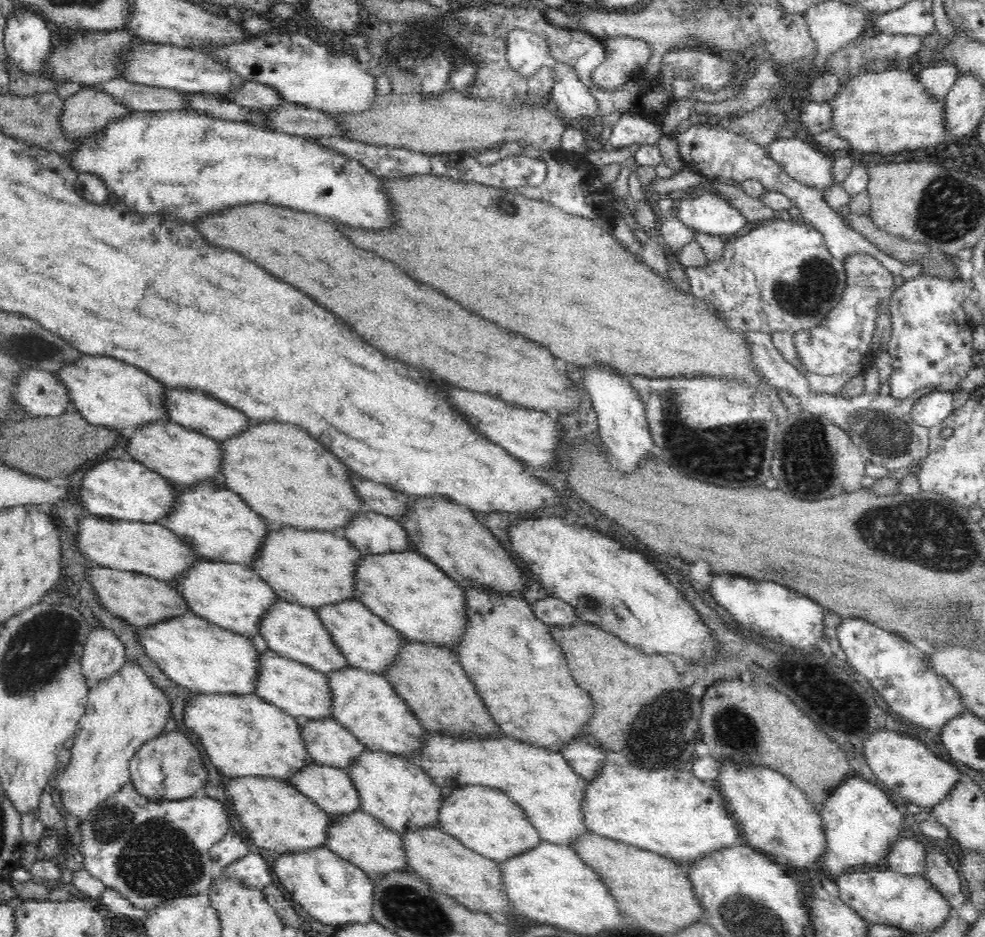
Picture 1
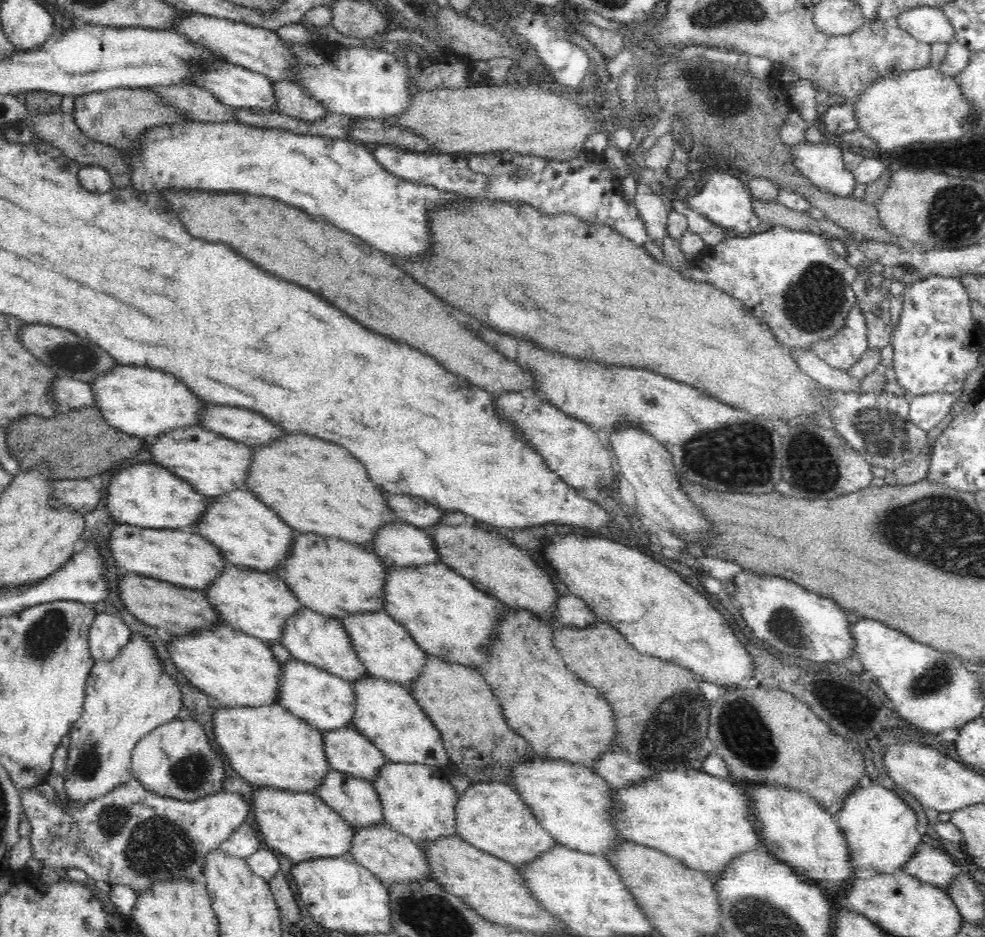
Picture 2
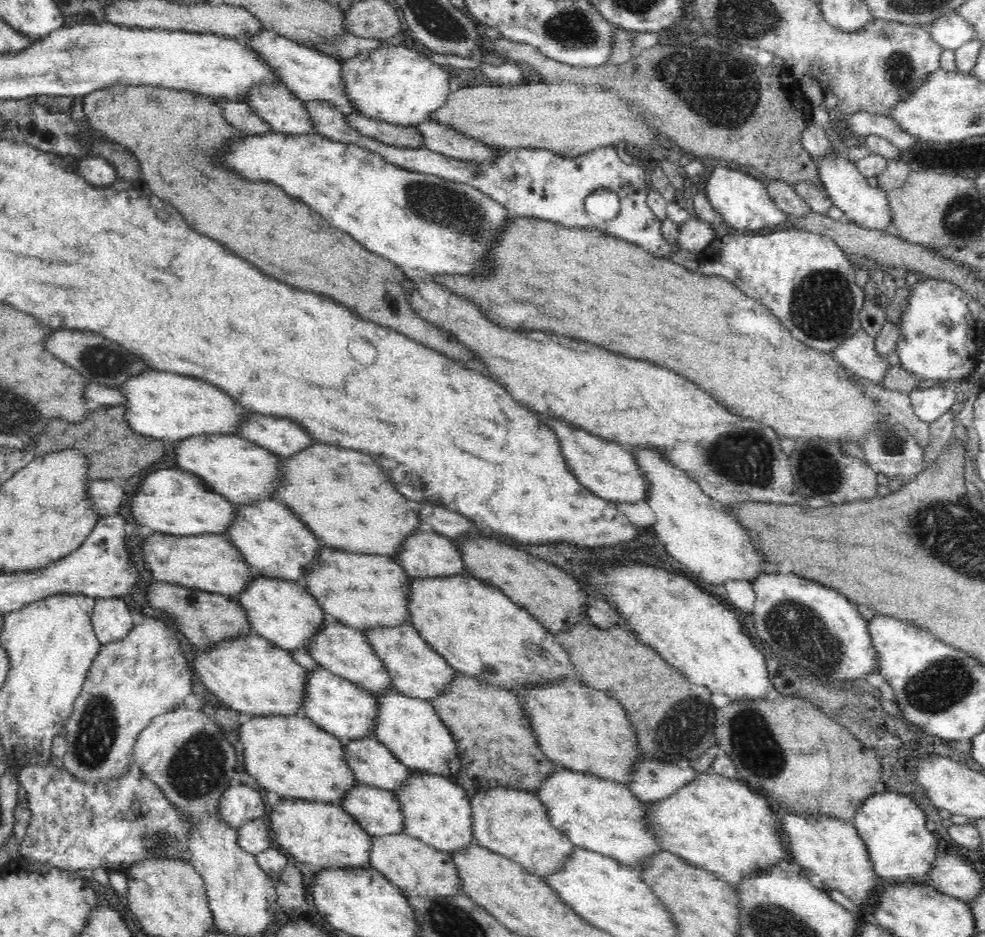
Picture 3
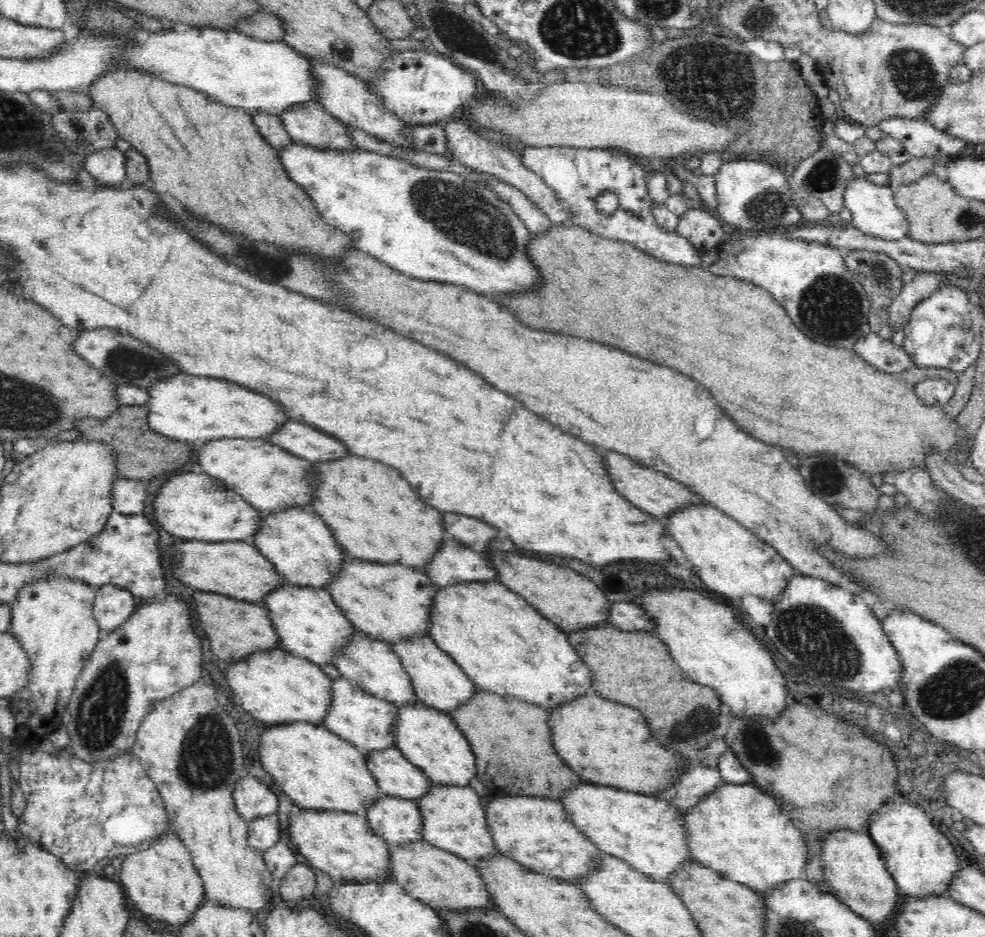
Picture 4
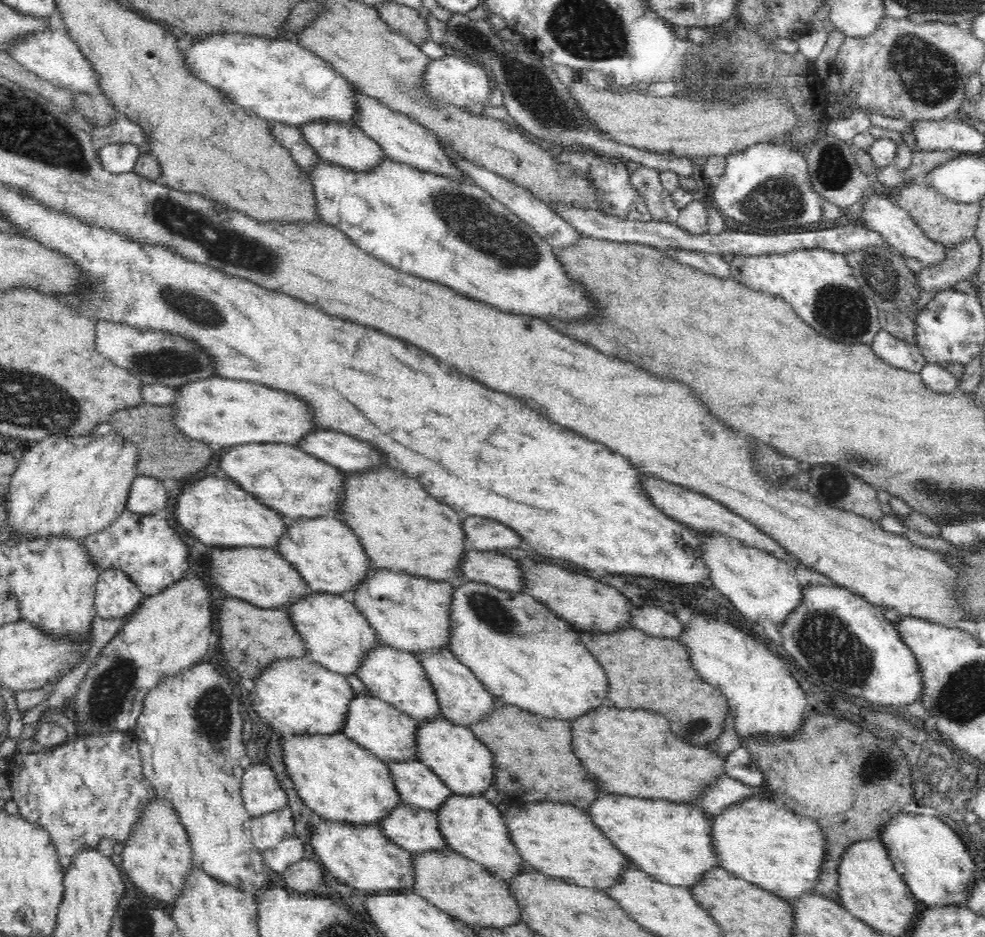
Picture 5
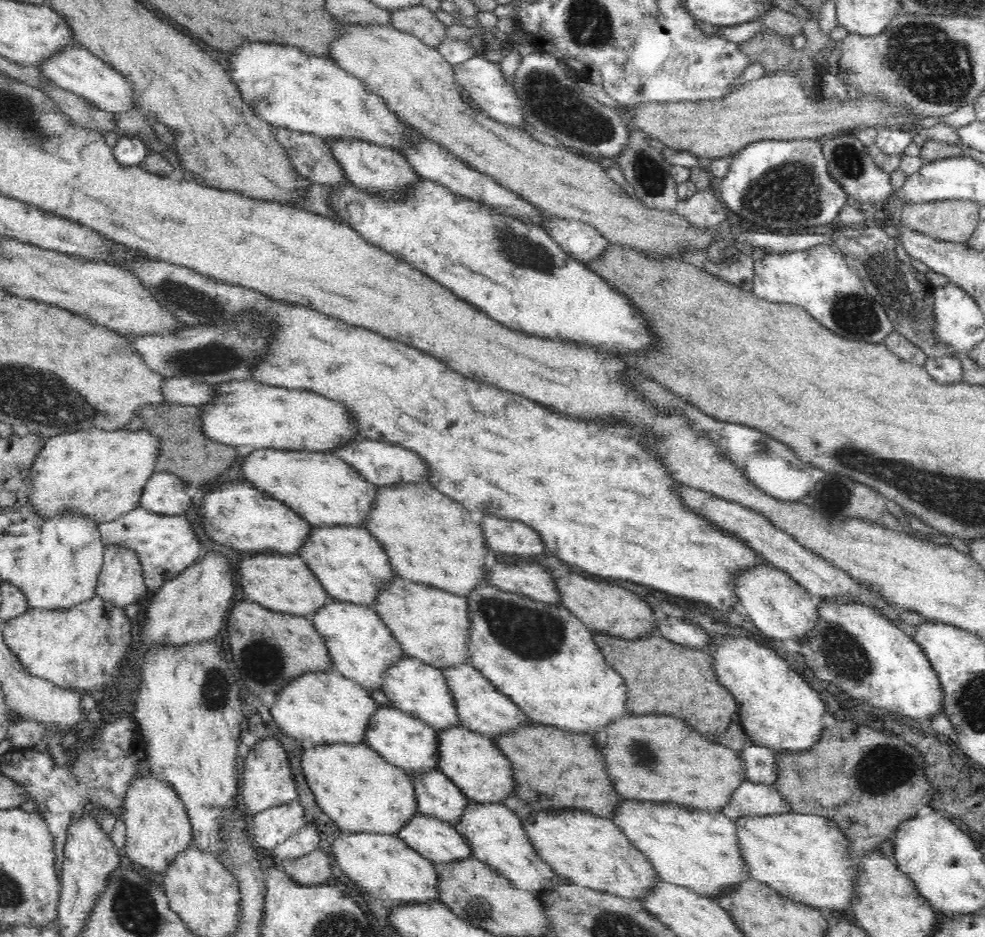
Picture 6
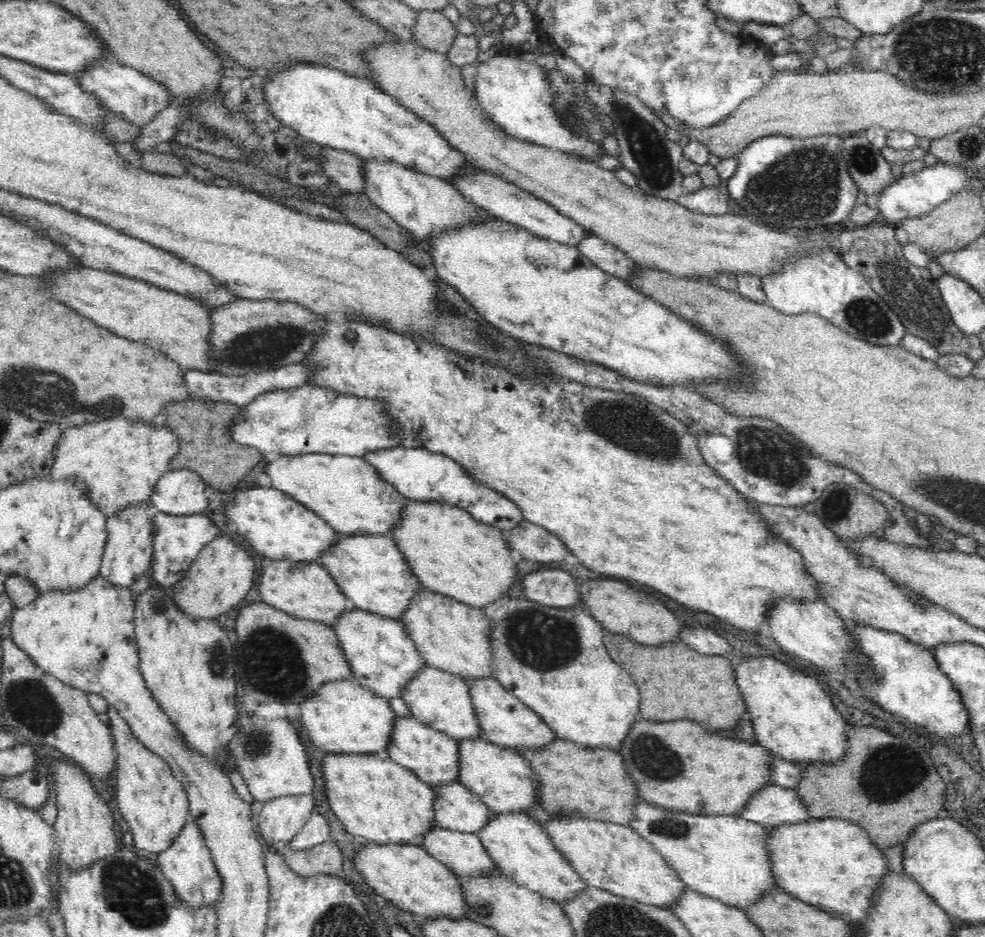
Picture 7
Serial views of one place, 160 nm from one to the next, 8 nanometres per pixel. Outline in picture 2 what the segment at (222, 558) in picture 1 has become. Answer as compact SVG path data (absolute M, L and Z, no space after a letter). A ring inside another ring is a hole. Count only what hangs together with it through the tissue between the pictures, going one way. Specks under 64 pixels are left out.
M248 488L228 492L224 496L207 497L208 510L194 532L218 545L226 557L226 562L239 567L250 567L258 572L276 573L282 562L290 556L294 544L294 530L278 516L270 506L256 498Z

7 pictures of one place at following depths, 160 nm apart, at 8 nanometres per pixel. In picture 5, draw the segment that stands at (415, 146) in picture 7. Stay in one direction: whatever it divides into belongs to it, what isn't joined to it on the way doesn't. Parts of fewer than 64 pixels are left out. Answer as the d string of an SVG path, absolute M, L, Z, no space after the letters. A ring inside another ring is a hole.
M244 34L230 36L214 36L202 38L192 46L184 48L186 63L192 71L210 85L226 93L230 99L242 106L250 117L258 117L269 123L282 123L287 126L302 128L310 122L338 122L340 124L358 124L359 99L356 97L357 88L332 65L315 55L306 47L292 40L268 40Z

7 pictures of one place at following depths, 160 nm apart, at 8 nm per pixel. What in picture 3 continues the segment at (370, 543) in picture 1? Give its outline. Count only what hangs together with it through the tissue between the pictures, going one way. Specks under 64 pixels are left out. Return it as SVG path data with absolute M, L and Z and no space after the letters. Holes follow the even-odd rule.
M422 530L394 558L413 578L450 578L466 573L464 553L447 536Z

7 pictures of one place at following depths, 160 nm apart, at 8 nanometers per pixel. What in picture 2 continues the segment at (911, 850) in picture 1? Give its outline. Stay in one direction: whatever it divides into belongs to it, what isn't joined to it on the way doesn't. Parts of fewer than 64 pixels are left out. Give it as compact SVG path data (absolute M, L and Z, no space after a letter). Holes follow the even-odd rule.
M928 843L922 844L917 856L904 872L944 891L948 891L954 882L958 882L960 876L966 874L965 869L960 865L956 866L955 858L931 848Z

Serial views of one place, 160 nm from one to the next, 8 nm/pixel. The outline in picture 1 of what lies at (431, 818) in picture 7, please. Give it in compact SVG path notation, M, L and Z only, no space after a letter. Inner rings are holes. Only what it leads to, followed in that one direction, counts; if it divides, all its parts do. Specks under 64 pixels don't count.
M256 694L206 695L194 698L184 725L202 740L206 754L230 778L260 776L290 783L290 780L316 762L302 737L302 722L282 709L268 704Z

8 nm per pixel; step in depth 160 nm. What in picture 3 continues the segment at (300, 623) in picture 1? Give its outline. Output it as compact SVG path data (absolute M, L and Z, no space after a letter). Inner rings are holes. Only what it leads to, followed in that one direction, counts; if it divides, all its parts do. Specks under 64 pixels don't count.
M329 619L324 624L322 632L316 634L314 644L308 648L308 652L321 668L328 669L343 679L348 679L358 688L378 698L386 696L394 690L394 681L392 681L392 675L388 673L388 667L378 657L378 653L374 651L374 647L368 641L364 631L344 626L333 619Z

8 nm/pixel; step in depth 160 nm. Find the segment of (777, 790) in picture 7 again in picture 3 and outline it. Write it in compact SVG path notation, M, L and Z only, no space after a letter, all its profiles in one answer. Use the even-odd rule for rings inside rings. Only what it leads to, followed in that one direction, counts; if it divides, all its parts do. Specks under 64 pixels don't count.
M646 762L634 768L634 780L628 786L645 803L657 804L700 778L700 772L685 763Z

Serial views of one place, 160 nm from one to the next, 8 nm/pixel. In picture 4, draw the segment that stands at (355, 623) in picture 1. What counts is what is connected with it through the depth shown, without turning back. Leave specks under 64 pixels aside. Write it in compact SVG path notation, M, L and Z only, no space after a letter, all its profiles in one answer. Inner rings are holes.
M427 635L424 638L412 638L406 642L394 642L398 657L402 665L412 677L418 700L430 708L449 714L456 712L460 706L468 704L476 696L477 686L464 672L462 667L448 653L444 652L434 639Z

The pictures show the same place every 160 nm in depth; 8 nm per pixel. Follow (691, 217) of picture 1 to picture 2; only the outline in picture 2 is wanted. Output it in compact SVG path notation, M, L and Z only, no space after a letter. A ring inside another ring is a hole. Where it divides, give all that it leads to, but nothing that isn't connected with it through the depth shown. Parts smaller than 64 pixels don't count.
M718 169L714 172L708 182L702 187L700 193L690 197L687 204L694 208L694 211L702 213L726 229L734 229L737 234L749 235L750 230L756 230L760 224L760 217L754 211L754 195L750 187L731 169Z

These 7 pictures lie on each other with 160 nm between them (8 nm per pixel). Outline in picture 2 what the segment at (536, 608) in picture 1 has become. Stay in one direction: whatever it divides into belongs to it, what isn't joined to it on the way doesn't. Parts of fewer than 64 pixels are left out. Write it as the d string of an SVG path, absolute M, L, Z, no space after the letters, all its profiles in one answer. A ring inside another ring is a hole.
M576 595L562 596L558 600L558 616L559 624L567 626L574 625L575 627L588 628L599 620L598 615L594 613L592 607Z

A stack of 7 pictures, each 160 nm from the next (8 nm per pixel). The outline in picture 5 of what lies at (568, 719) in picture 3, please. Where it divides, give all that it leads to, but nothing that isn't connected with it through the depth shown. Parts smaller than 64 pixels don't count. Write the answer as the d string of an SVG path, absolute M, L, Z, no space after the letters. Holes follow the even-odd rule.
M602 708L602 712L594 712L594 716L586 716L582 720L578 718L570 723L574 726L572 728L574 751L578 753L582 765L586 766L588 773L604 794L694 804L707 790L714 787L722 776L726 775L726 769L724 769L726 757L722 758L714 750L682 740L672 732L670 722L658 712Z

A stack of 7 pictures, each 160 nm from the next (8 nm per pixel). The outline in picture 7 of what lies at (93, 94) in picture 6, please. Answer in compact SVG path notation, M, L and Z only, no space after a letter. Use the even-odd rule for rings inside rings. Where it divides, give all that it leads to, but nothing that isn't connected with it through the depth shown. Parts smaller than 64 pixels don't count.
M106 60L100 64L90 66L86 72L78 72L76 77L82 83L84 92L96 93L98 99L102 99L107 108L118 113L126 122L138 126L150 124L158 115L158 112L173 106L174 98L168 85L140 72L138 69L123 65L118 60Z

